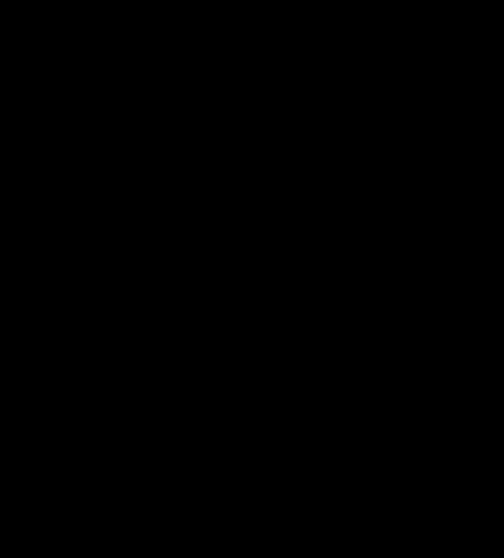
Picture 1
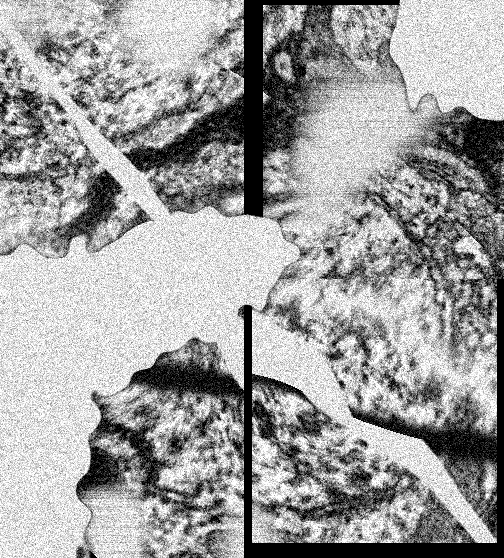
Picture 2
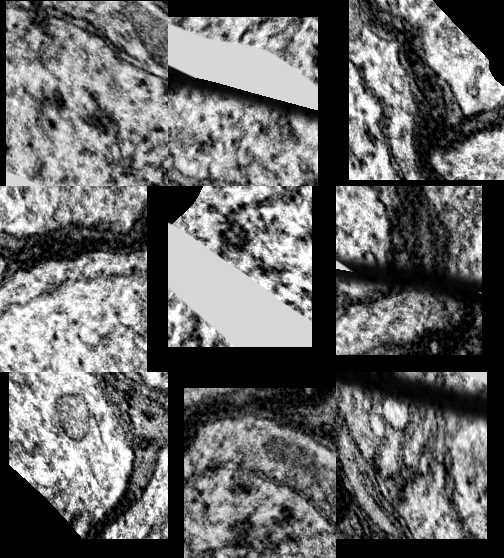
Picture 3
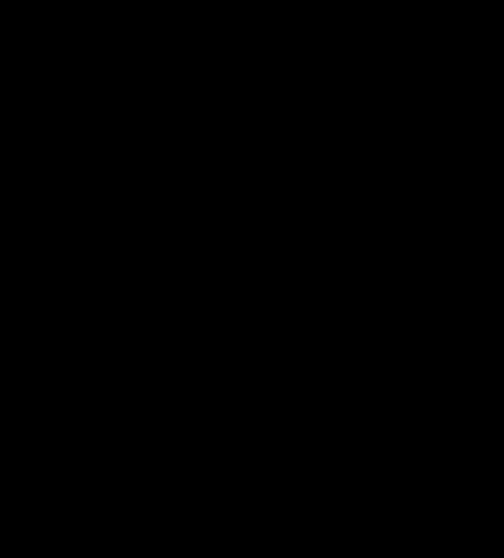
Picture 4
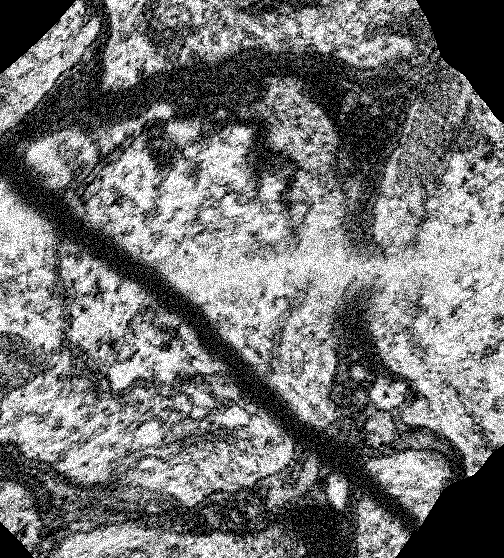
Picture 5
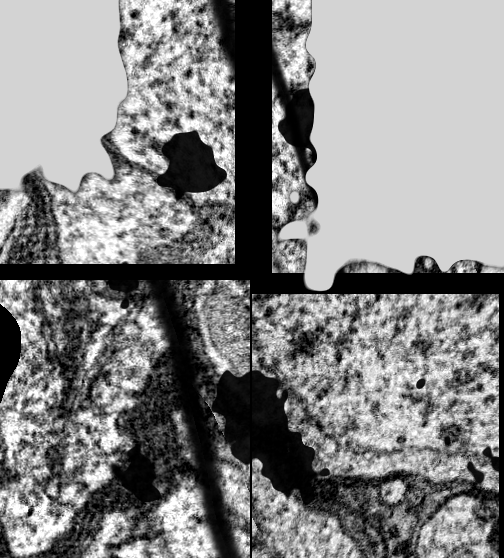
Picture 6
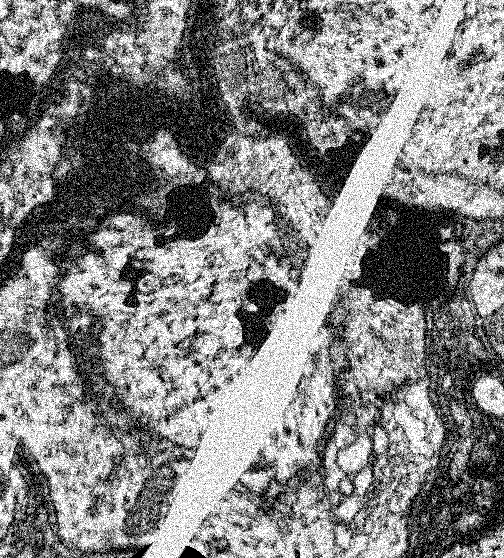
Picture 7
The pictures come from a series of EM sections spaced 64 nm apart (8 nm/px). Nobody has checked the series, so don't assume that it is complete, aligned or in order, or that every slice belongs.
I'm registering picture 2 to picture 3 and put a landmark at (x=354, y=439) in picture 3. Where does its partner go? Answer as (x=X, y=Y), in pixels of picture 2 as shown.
(x=479, y=195)

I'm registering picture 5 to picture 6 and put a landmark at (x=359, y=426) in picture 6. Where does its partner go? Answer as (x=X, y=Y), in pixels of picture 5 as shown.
(x=429, y=314)

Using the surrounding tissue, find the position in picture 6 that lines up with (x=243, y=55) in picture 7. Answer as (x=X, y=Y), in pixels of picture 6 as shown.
(x=244, y=323)

